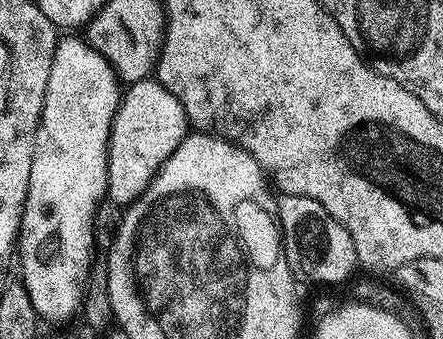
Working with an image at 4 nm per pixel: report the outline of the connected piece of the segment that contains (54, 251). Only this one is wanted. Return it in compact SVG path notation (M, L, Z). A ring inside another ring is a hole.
M59 37L58 46L52 56L52 72L48 72L42 119L38 121L38 131L34 137L32 176L28 176L28 196L24 204L16 251L17 261L22 261L20 281L26 286L32 308L36 308L43 323L66 322L82 309L82 296L86 292L92 251L95 249L94 219L98 207L103 205L106 198L110 126L114 122L122 95L118 75L114 73L108 60L104 60L100 52L91 48L85 37Z

